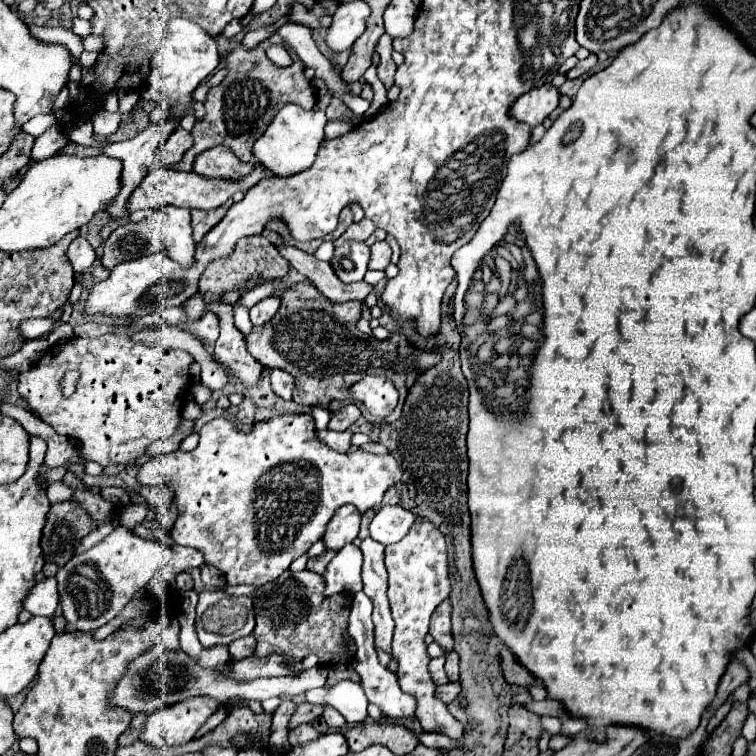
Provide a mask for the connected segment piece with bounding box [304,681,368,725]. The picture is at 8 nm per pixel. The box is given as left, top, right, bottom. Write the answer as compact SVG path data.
M340 681L330 689L310 689L306 695L308 703L324 705L324 707L334 707L336 711L342 713L342 717L352 725L352 723L362 723L368 707L368 699L362 691L360 683L354 681Z

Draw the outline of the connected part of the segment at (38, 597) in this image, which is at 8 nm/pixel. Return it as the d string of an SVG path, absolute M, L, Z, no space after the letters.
M54 577L36 583L28 593L28 597L24 599L24 609L30 611L32 615L54 617L56 607L58 607L58 589Z

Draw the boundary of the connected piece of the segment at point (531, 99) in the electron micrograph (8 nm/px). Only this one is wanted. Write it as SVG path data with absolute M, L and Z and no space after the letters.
M546 83L538 89L532 89L532 91L524 93L522 97L518 97L518 101L512 105L510 113L518 121L522 121L530 127L536 127L558 107L558 97L560 97L558 89L550 83Z

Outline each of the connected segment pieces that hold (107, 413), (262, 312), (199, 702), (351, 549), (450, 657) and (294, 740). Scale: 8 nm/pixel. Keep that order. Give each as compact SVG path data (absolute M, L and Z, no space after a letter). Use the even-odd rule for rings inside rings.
M116 333L94 339L68 339L62 345L50 347L34 369L20 375L18 393L28 401L30 409L36 411L38 417L48 423L58 435L72 437L84 451L84 459L96 461L102 467L110 463L126 465L144 455L152 443L176 433L180 423L180 409L190 389L188 367L192 365L192 361L194 359L190 353L164 349L162 345L142 345L126 335ZM70 369L80 371L80 381L78 389L70 397L64 397L60 391L60 381Z
M266 297L260 303L256 303L250 309L250 321L252 325L264 325L266 321L270 321L274 317L274 313L280 307L280 299L278 297Z
M192 697L164 707L146 719L138 739L156 749L184 745L194 739L196 731L216 709L218 703L208 697Z
M352 543L342 547L326 567L324 595L330 597L336 593L344 593L344 591L356 593L362 590L360 569L362 569L362 551Z
M454 651L446 655L446 673L450 681L458 681L458 655Z
M310 723L298 725L296 729L290 729L290 745L302 745L302 743L314 741L318 735L320 735L320 733L318 733Z

